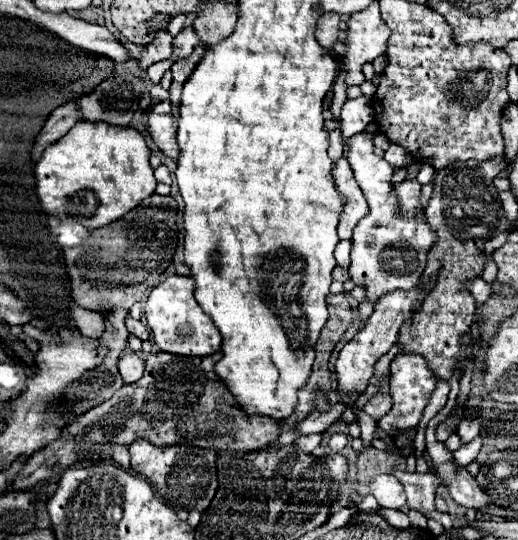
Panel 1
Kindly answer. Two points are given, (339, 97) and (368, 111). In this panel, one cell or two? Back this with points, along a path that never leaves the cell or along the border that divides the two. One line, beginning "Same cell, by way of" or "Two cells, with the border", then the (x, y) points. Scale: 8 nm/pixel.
Two cells, with the border (339, 126), (341, 124), (341, 109), (344, 105), (344, 102), (346, 102), (347, 99)

